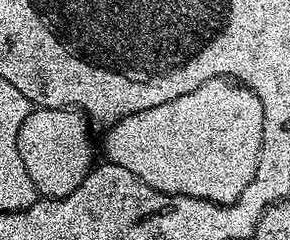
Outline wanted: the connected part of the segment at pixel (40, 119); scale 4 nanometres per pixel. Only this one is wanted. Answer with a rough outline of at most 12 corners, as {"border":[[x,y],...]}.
{"border":[[219,78],[133,111],[38,107],[17,148],[61,199],[95,167],[231,208],[266,111]]}

